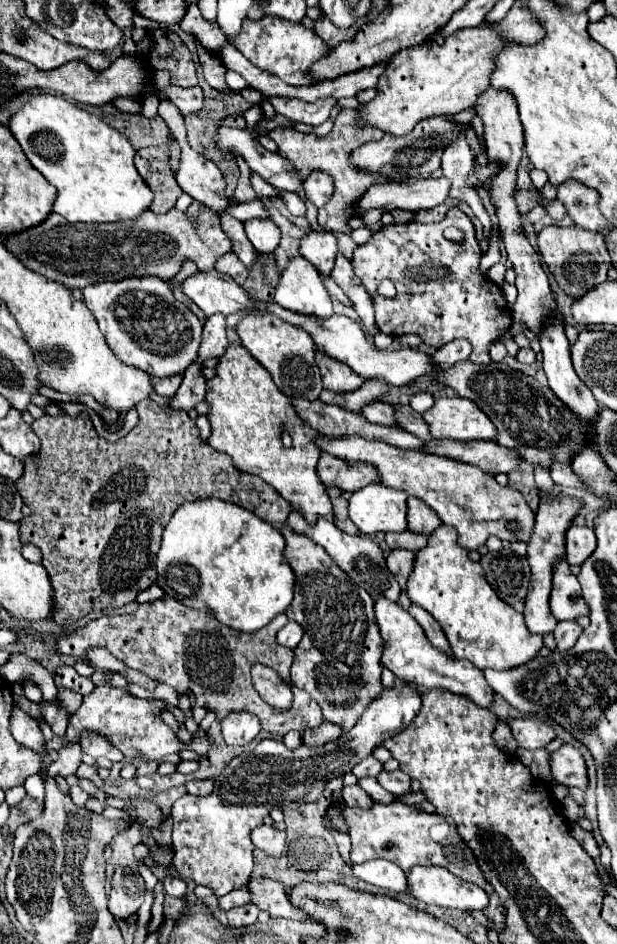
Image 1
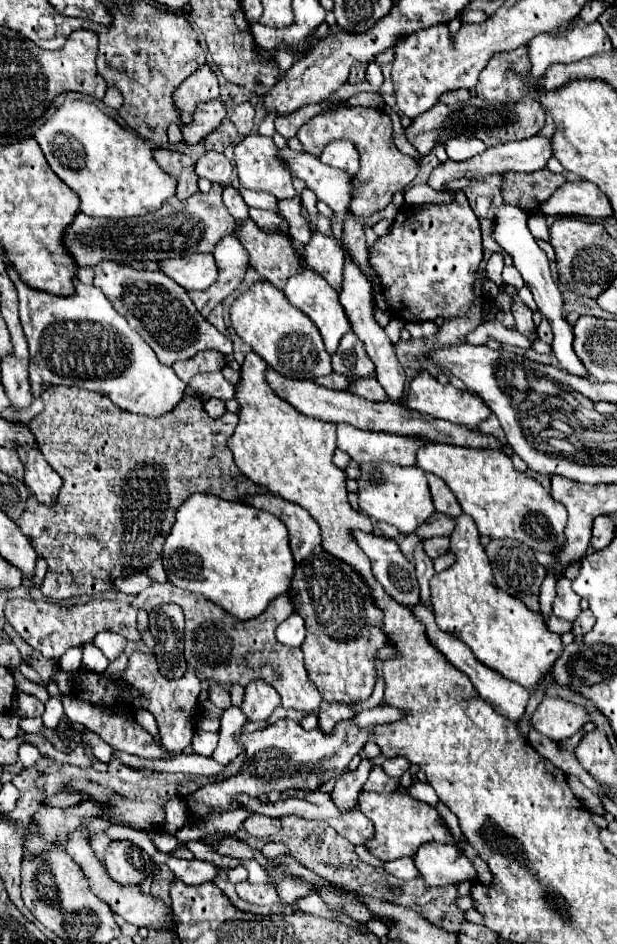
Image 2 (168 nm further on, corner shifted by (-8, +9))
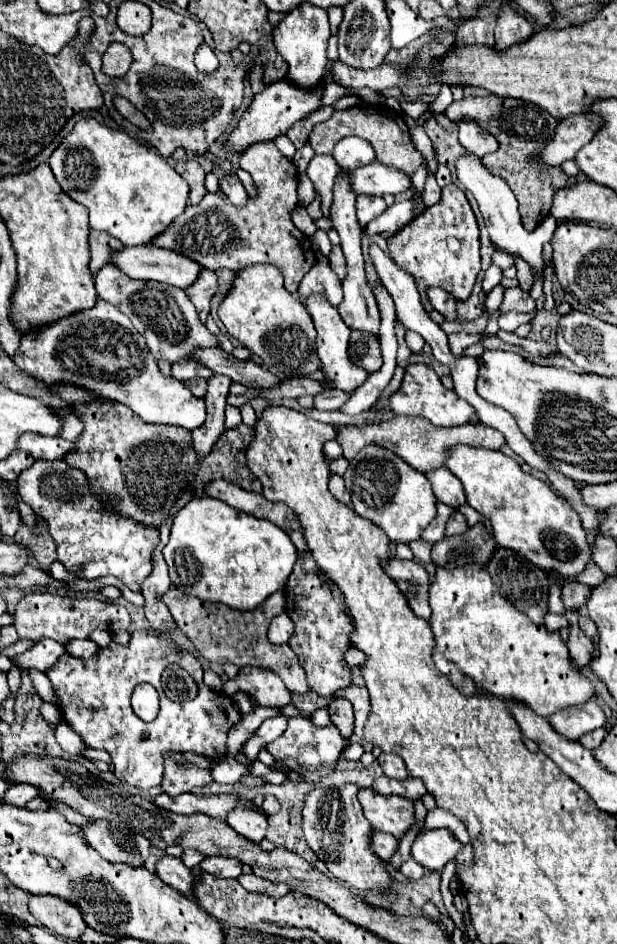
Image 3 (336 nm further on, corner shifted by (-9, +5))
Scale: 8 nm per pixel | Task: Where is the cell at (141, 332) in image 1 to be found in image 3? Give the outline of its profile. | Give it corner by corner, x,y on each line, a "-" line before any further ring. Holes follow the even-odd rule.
107,263
95,275
95,287
103,301
115,305
121,313
125,313
133,327
145,337
151,355
157,361
177,363
187,359
191,349
203,349
203,345
219,345
217,337
207,331
207,327
199,321
199,315
189,301
187,293
173,285
163,285
157,281
131,281
131,277
123,277
115,265

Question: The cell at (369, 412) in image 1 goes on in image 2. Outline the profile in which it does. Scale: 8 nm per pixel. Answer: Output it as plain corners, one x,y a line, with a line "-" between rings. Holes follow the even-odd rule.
374,377
354,381
350,385
350,391
364,397
364,399
368,399
368,401
386,401
386,393
384,393
384,389
378,385
378,381

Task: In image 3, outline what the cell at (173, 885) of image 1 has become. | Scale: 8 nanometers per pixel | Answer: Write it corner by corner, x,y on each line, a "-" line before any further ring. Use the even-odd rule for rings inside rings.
205,857
199,865
199,869
213,873
217,877
239,877
243,863
235,857

